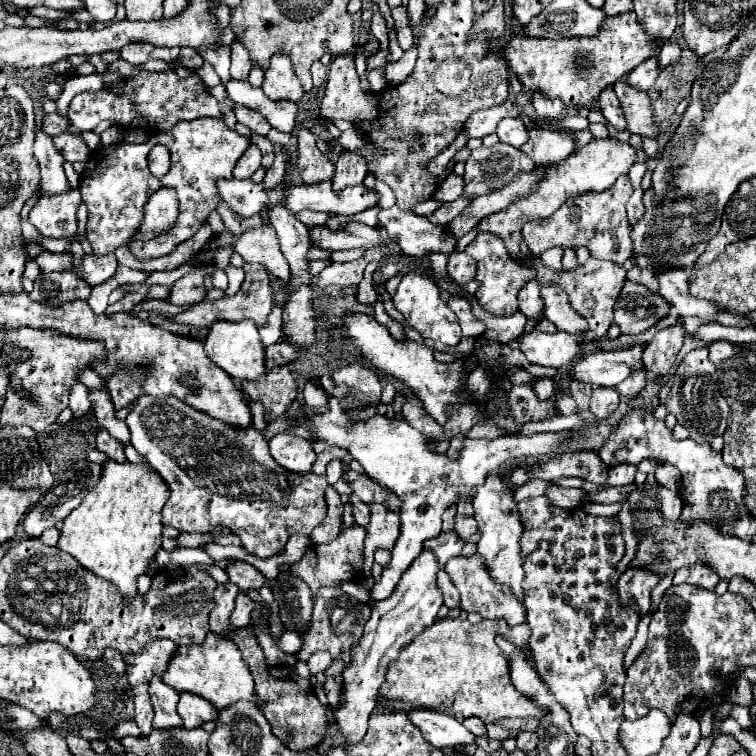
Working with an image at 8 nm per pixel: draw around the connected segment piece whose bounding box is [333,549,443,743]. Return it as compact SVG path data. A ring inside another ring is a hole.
M423 549L421 555L413 561L413 565L401 577L395 593L383 601L377 601L371 611L371 619L365 623L365 633L361 641L353 647L353 663L343 669L343 699L345 705L337 705L333 709L333 719L339 733L349 743L361 741L367 731L367 719L377 705L377 693L381 683L385 681L385 669L389 663L399 657L399 651L409 645L415 637L421 635L423 629L437 621L437 613L443 607L441 591L437 589L437 573L439 561L433 551Z

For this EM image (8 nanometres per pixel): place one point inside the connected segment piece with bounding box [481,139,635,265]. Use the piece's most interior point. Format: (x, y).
(595, 167)

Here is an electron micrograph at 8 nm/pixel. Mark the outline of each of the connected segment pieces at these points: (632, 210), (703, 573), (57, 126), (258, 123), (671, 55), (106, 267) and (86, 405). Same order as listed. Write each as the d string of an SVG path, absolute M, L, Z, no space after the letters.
M635 189L635 193L631 195L629 203L627 203L627 215L629 215L629 223L635 225L645 213L645 207L643 207L643 201L641 201L641 189Z
M697 563L693 567L683 567L675 573L673 577L673 583L675 585L681 585L681 583L689 583L689 585L697 585L697 587L703 587L703 589L715 589L715 585L719 583L719 577L715 571L711 571L707 565L703 563Z
M57 113L53 115L43 115L43 131L49 133L49 135L61 135L61 133L67 133L69 129L69 121L67 117L61 117Z
M235 105L233 111L235 111L237 121L247 125L251 131L255 131L259 135L267 135L269 133L271 125L265 121L265 117L261 117L261 113L257 113L253 109L247 109L247 107L241 107L241 105Z
M665 41L659 53L659 69L665 69L669 63L681 59L681 47L675 41Z
M85 255L83 257L83 277L85 281L93 287L93 285L99 285L99 283L105 283L107 279L113 277L115 269L117 269L117 259L115 255L103 255L103 257L97 257L97 255Z
M77 383L77 385L71 389L69 409L73 411L75 417L83 417L83 415L87 415L87 411L91 409L91 403L89 403L89 399L87 399L87 393L89 393L89 389L87 389L83 383Z

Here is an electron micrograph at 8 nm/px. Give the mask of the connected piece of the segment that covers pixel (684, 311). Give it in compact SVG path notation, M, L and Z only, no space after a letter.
M665 269L665 273L657 273L659 295L665 297L679 317L701 317L711 319L719 313L719 309L711 301L697 299L689 293L687 273L683 269Z

